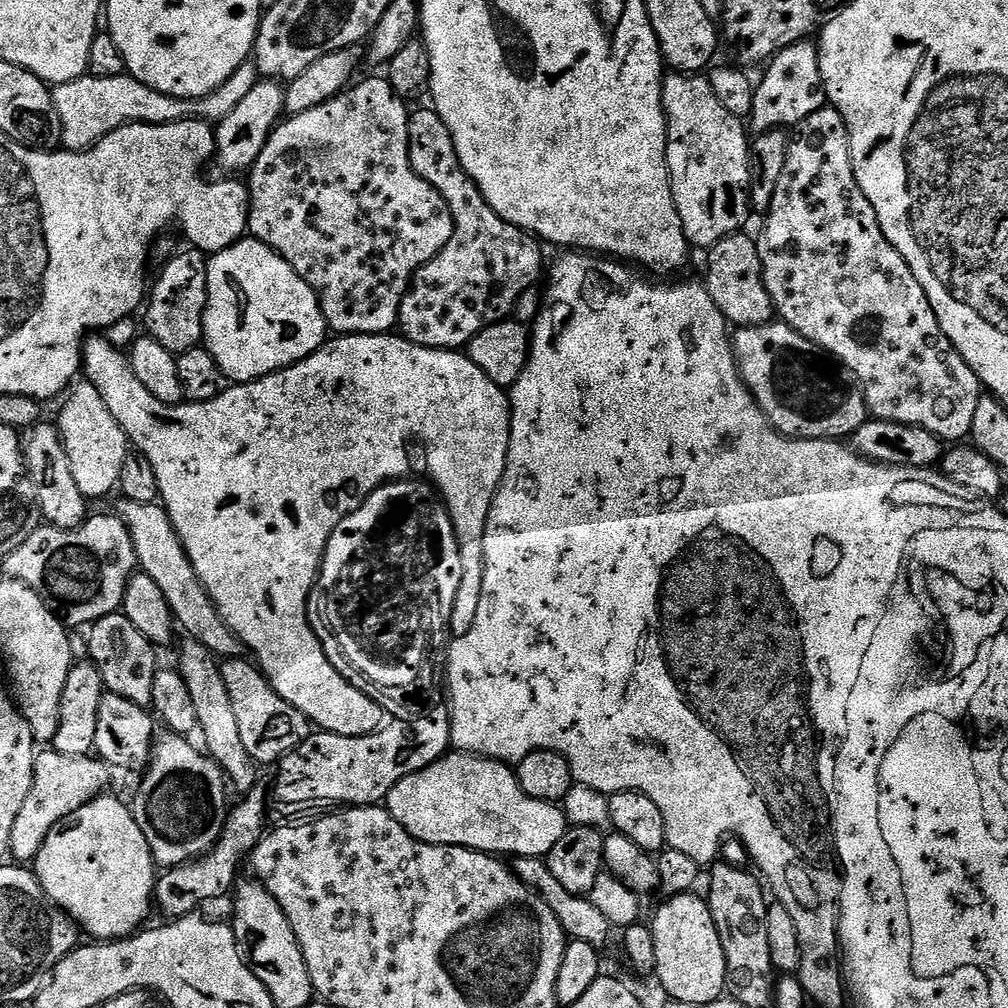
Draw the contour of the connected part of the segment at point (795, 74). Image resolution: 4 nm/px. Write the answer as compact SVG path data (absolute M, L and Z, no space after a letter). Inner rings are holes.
M815 43L791 44L767 61L764 70L764 77L755 85L754 106L750 117L753 133L775 132L799 126L806 118L810 118L810 114L822 110L828 104L820 73L820 54Z

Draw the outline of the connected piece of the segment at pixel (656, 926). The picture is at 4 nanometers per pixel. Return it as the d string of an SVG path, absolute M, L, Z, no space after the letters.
M685 894L670 896L664 905L656 912L656 917L650 920L654 934L654 958L658 961L655 979L660 979L664 992L673 996L680 1004L700 1004L707 1006L710 1002L721 999L726 989L726 954L722 954L722 938L718 938L718 926L714 926L714 918L708 909L707 899L703 895Z

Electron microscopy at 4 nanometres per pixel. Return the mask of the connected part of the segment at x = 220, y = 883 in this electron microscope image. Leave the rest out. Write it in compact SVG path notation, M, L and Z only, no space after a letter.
M264 778L257 779L256 785L249 792L243 793L240 805L229 811L222 834L218 842L206 855L196 860L187 860L177 868L170 868L159 873L154 893L154 904L164 915L165 921L180 920L184 916L191 916L203 904L211 900L220 900L231 893L241 875L240 863L247 861L252 851L259 846L260 841L276 828L297 828L306 826L322 816L329 815L327 804L282 804L275 799L270 791L270 784Z

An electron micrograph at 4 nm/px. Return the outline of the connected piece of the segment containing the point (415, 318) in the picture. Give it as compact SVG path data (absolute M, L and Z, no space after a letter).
M425 106L408 118L408 149L412 168L450 206L450 242L412 277L412 287L402 298L399 331L404 339L423 348L460 350L486 326L507 320L515 313L521 294L537 283L544 268L544 252L537 237L506 222L486 202L466 174L454 150L454 138L440 115Z

